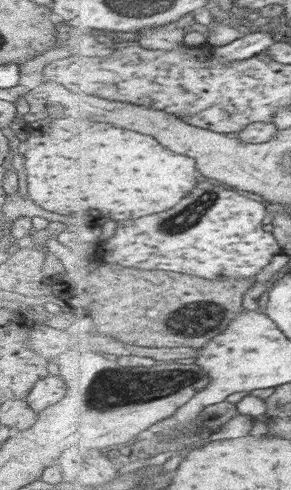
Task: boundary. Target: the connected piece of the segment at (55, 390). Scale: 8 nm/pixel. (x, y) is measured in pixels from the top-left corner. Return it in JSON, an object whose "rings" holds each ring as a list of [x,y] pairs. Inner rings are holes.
{"rings":[[[56,369],[32,385],[25,401],[29,407],[38,412],[47,405],[58,405],[67,395],[67,391],[68,384],[61,370]]]}

